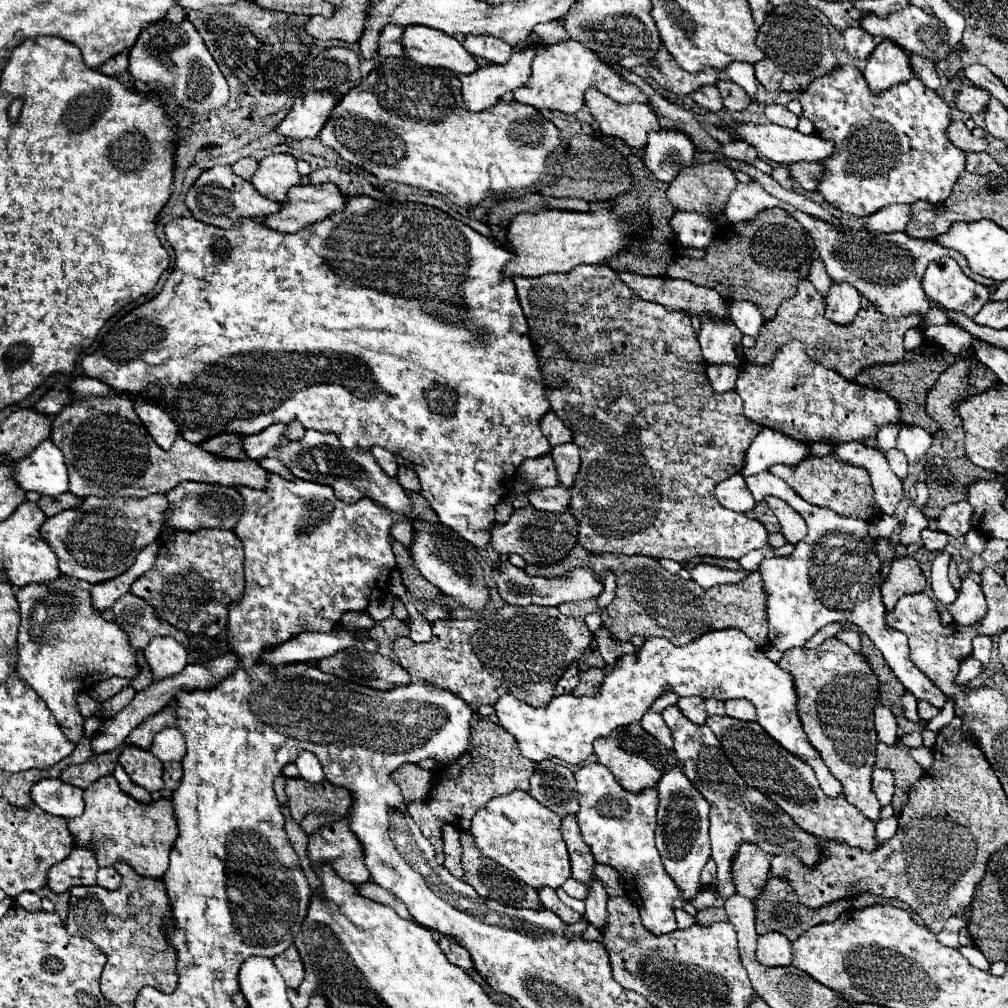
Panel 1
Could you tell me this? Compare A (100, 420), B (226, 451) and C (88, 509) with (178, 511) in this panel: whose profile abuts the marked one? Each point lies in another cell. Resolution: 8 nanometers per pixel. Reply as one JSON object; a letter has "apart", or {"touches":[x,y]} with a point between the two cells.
{"A":{"touches":[203,482]},"B":"apart","C":{"touches":[168,509]}}

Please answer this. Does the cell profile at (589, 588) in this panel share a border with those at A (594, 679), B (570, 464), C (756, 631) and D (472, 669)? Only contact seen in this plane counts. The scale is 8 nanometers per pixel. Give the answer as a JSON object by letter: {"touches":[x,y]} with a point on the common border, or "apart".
{"A":"apart","B":"apart","C":{"touches":[589,569]},"D":{"touches":[532,604]}}

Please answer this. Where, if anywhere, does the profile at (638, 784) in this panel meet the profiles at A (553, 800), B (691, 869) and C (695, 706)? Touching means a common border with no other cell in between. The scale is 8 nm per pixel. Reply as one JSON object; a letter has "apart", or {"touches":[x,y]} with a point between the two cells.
{"A":"apart","B":{"touches":[662,773]},"C":"apart"}

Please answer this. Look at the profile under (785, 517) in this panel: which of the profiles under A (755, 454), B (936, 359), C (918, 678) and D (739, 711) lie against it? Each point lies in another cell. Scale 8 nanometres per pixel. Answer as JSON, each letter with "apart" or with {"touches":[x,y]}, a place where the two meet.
{"A":"apart","B":"apart","C":{"touches":[793,509]},"D":"apart"}

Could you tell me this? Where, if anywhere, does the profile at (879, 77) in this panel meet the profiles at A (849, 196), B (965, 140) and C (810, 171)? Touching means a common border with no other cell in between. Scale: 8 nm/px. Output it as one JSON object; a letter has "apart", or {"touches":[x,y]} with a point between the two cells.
{"A":{"touches":[883,89]},"B":"apart","C":"apart"}

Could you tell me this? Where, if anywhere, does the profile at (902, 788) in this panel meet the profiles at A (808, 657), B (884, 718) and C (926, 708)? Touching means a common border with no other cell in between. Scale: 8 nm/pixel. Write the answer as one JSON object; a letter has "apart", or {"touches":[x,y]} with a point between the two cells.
{"A":{"touches":[874,754]},"B":{"touches":[887,744]},"C":"apart"}

